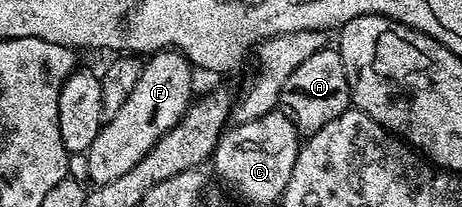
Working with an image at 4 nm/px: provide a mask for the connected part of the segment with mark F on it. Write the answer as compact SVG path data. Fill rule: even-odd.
M159 51L143 64L142 74L136 79L128 99L109 114L96 139L92 139L92 147L85 151L84 173L91 177L95 186L108 184L132 171L132 167L136 167L136 163L140 163L140 159L144 159L156 142L182 118L192 100L190 72L190 62L177 51Z

